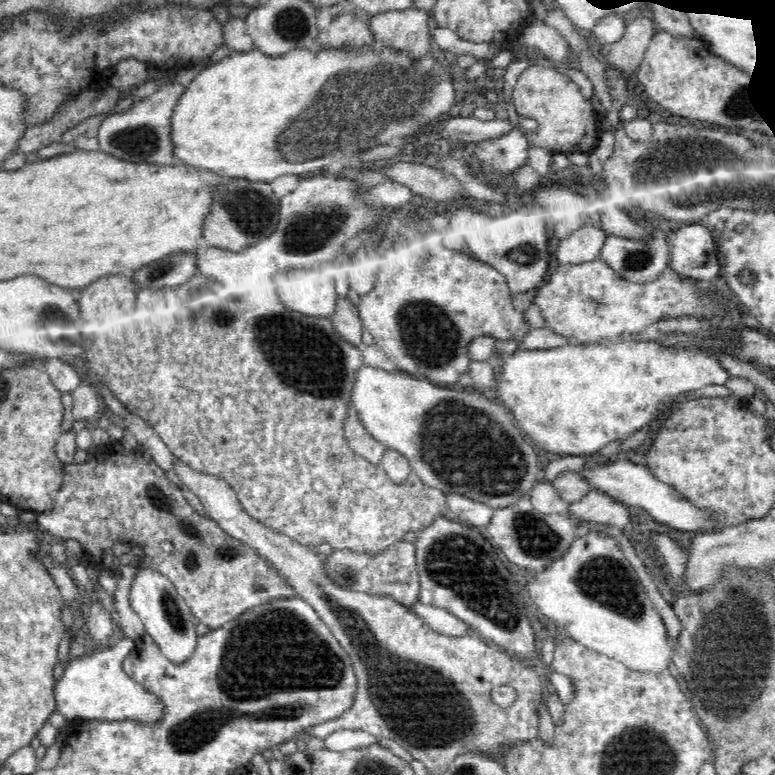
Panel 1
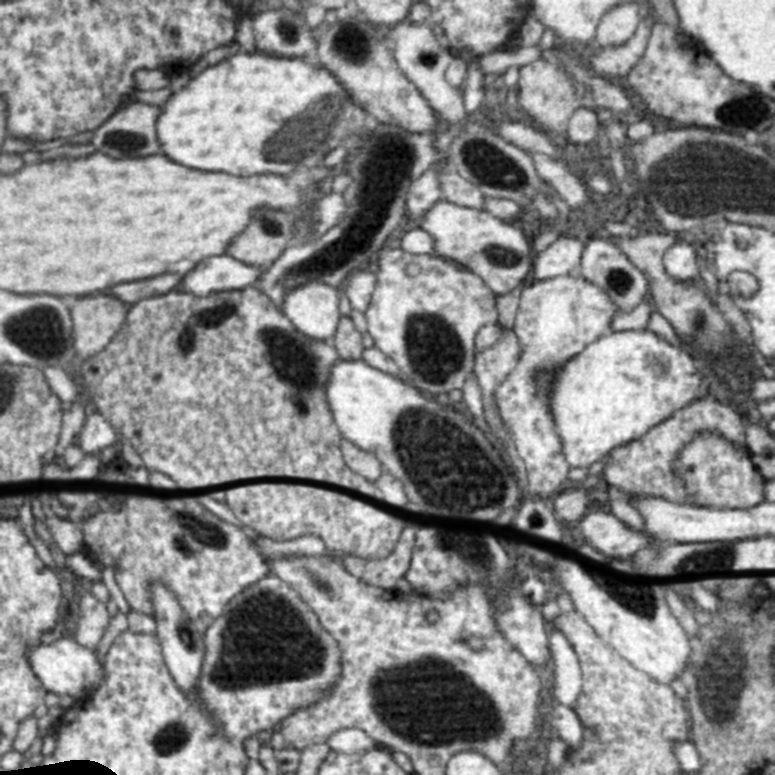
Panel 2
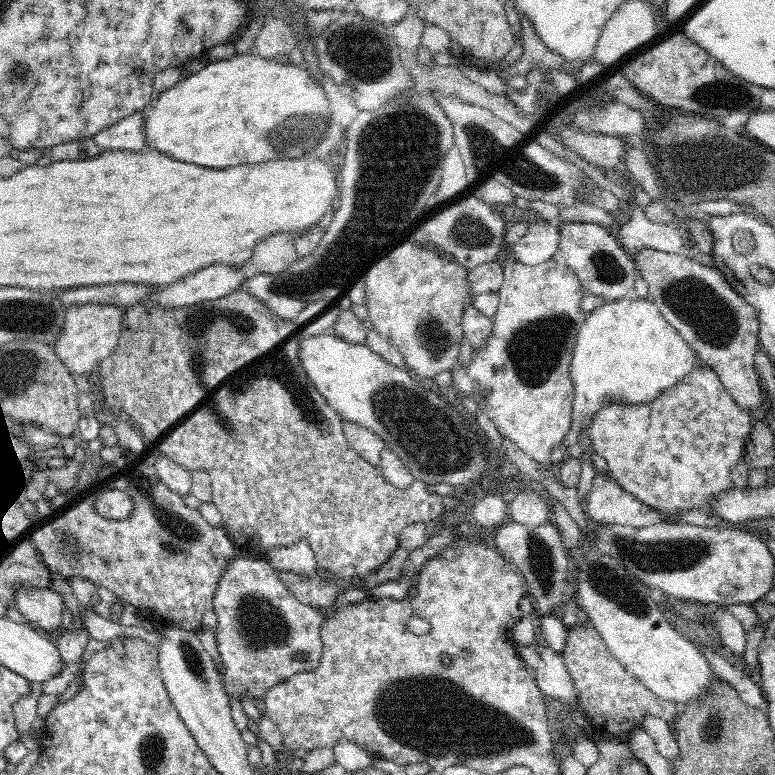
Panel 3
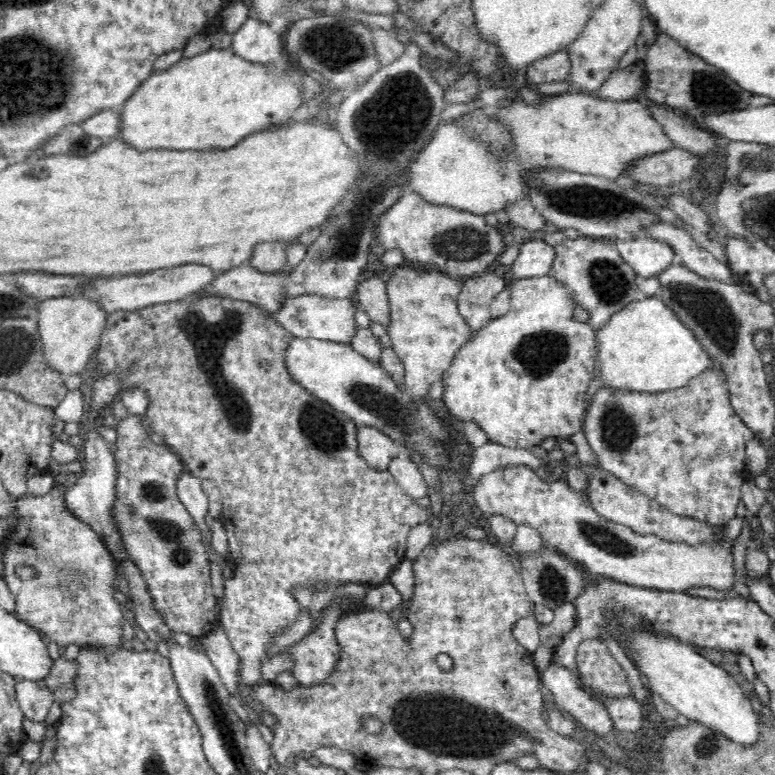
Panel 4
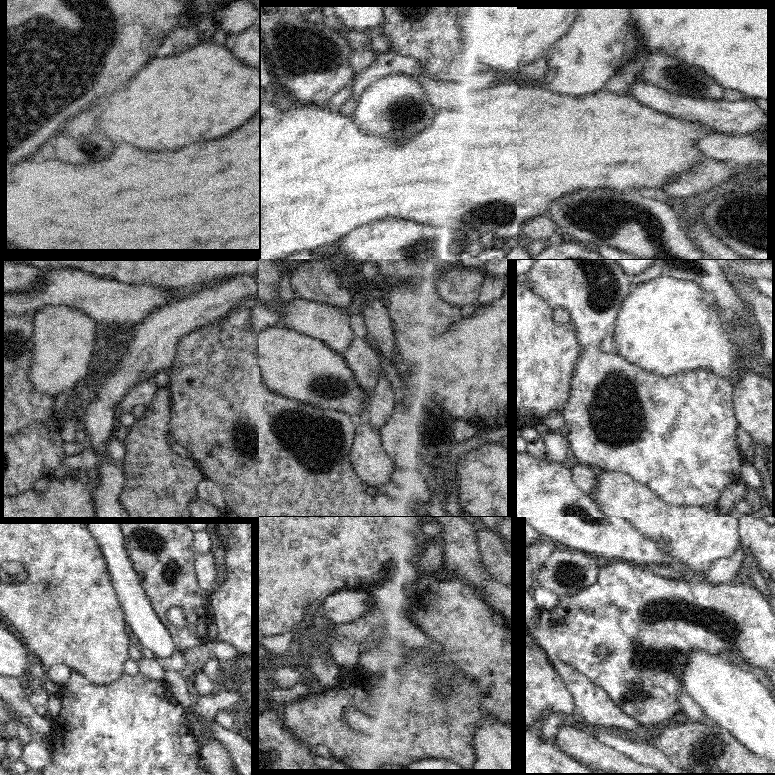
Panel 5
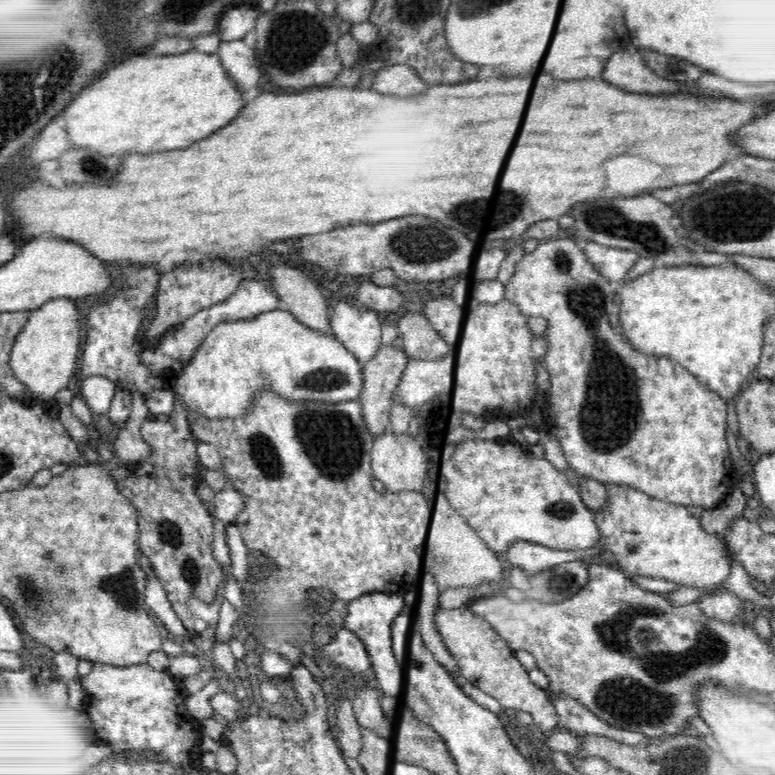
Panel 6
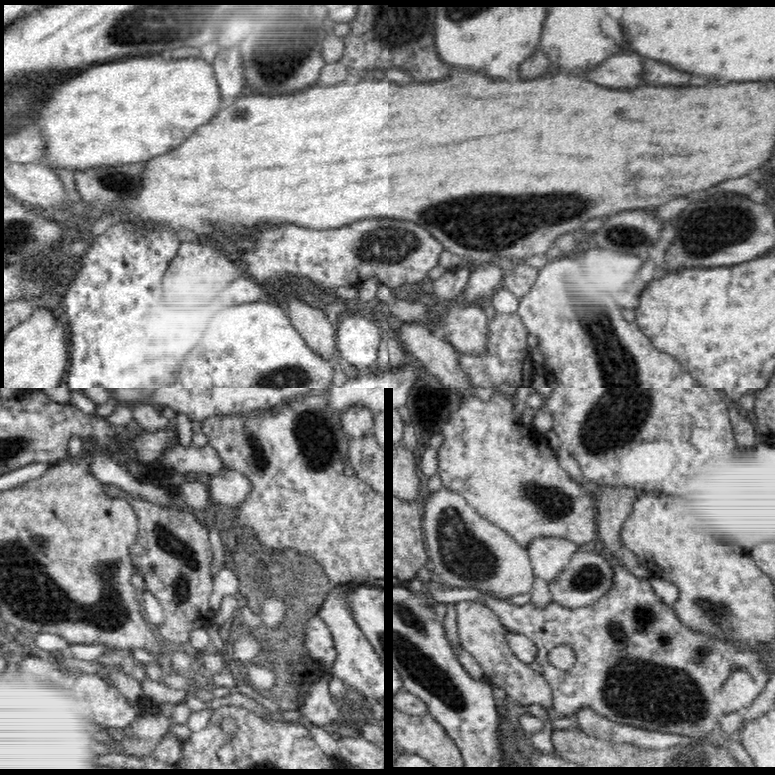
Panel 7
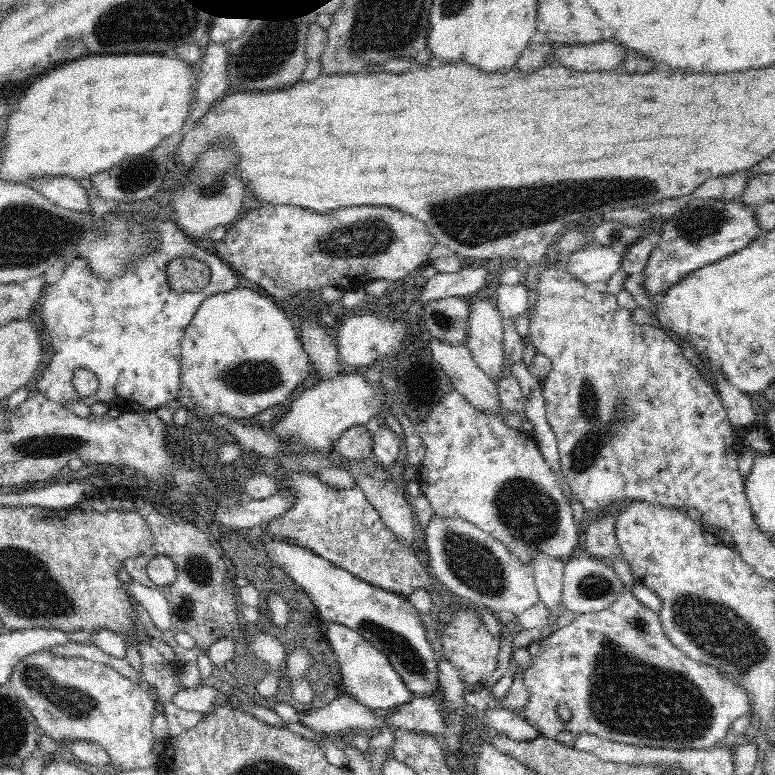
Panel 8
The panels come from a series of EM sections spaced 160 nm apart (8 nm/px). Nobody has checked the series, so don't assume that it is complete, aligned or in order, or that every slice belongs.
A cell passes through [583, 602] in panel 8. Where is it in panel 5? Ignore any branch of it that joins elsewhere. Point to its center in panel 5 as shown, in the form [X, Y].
[567, 573]

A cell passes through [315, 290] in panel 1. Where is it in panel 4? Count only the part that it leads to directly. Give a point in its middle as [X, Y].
[310, 317]

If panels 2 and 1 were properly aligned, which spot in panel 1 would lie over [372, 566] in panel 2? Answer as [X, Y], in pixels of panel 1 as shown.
[376, 579]

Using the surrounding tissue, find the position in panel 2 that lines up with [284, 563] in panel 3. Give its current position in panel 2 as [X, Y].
[291, 562]

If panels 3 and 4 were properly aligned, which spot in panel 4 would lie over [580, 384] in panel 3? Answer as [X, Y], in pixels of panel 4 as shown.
[586, 391]

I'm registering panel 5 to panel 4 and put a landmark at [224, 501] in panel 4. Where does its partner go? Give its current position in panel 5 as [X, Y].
[226, 509]

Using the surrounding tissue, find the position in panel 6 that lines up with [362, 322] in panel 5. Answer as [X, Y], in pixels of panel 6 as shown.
[385, 321]

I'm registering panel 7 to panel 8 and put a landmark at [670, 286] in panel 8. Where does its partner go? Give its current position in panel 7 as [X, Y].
[669, 292]

